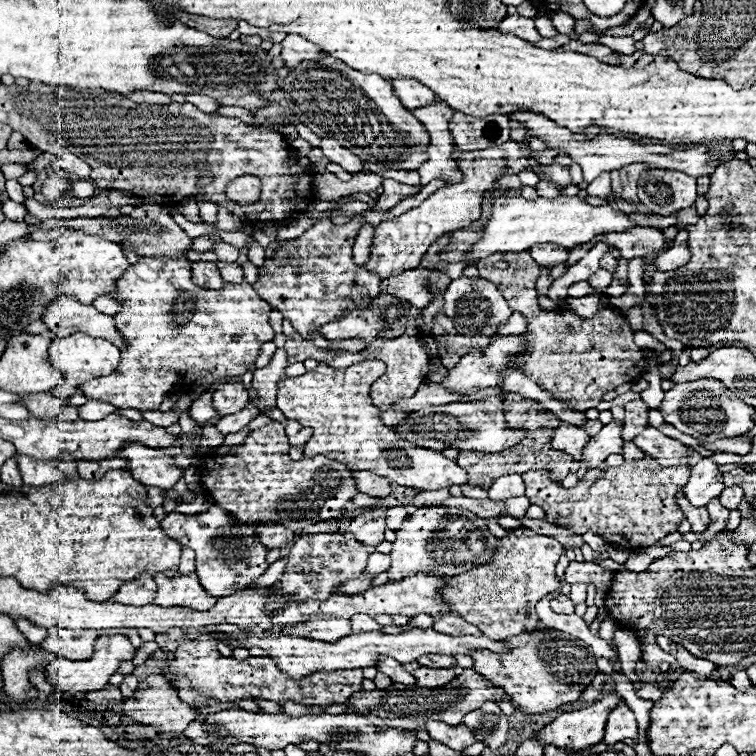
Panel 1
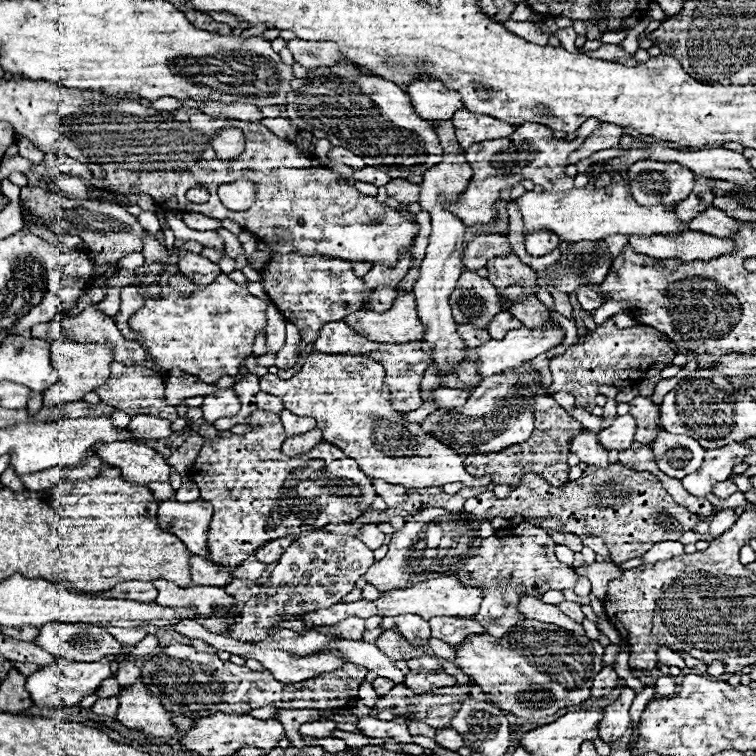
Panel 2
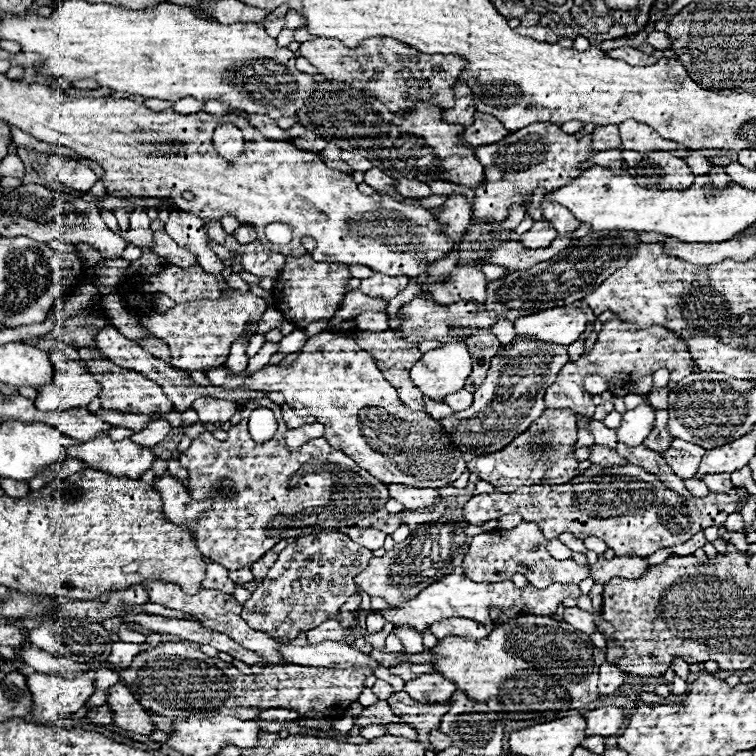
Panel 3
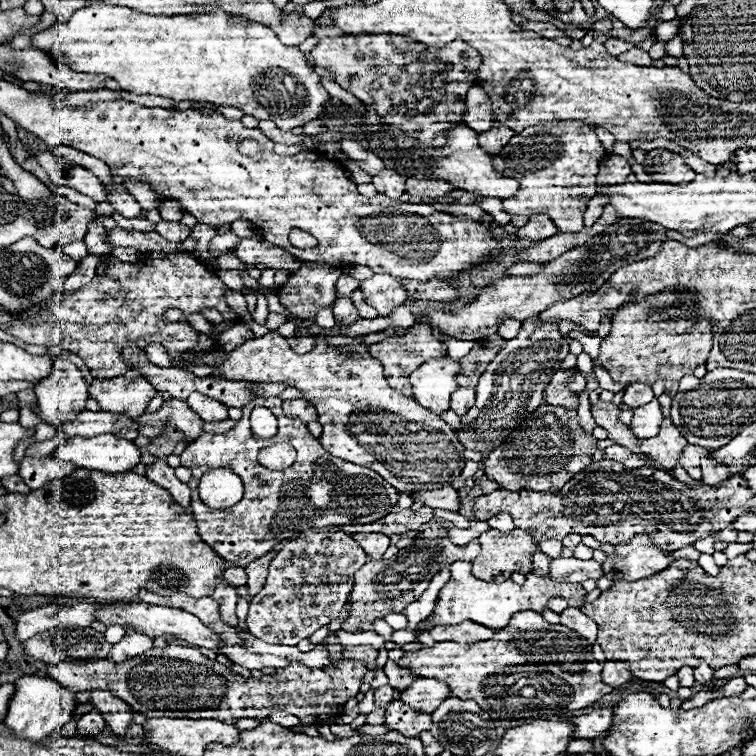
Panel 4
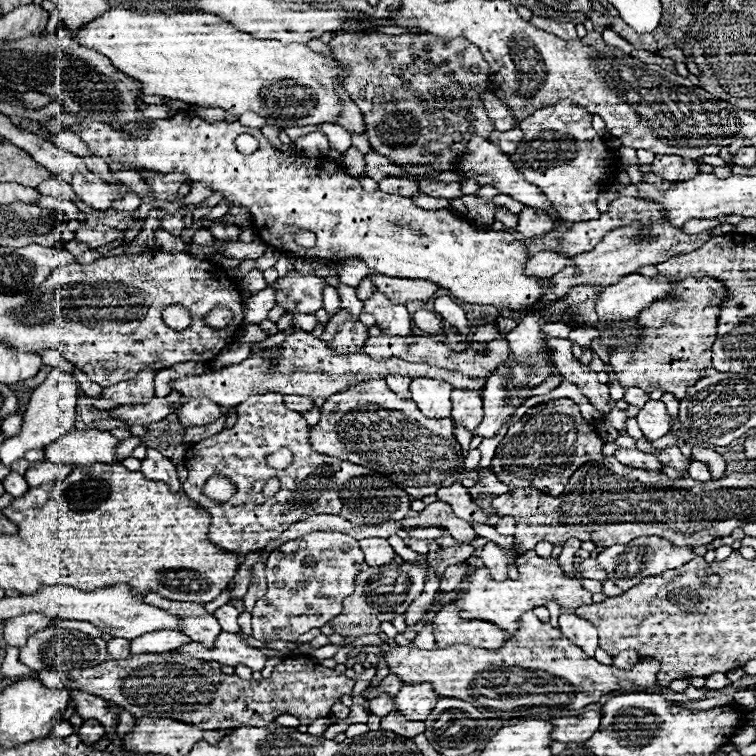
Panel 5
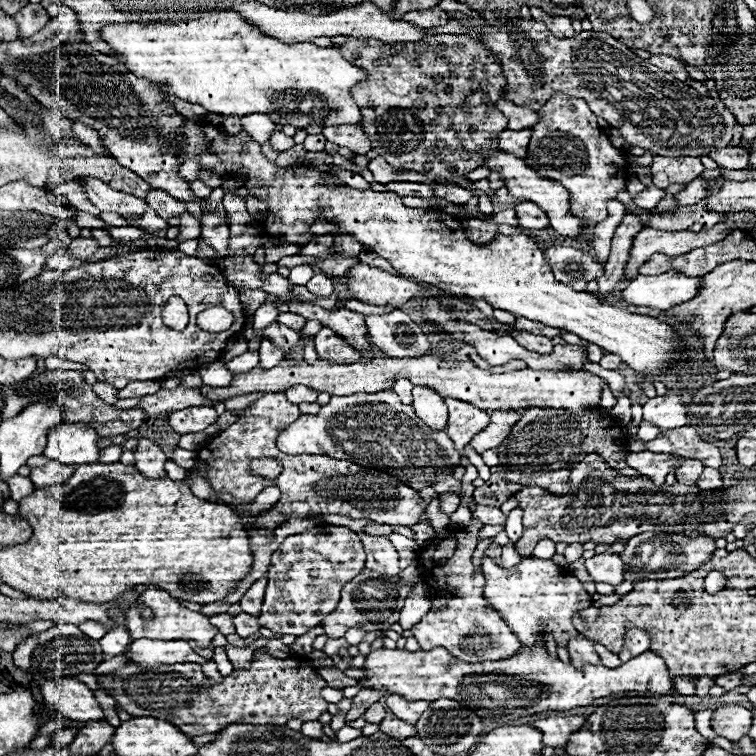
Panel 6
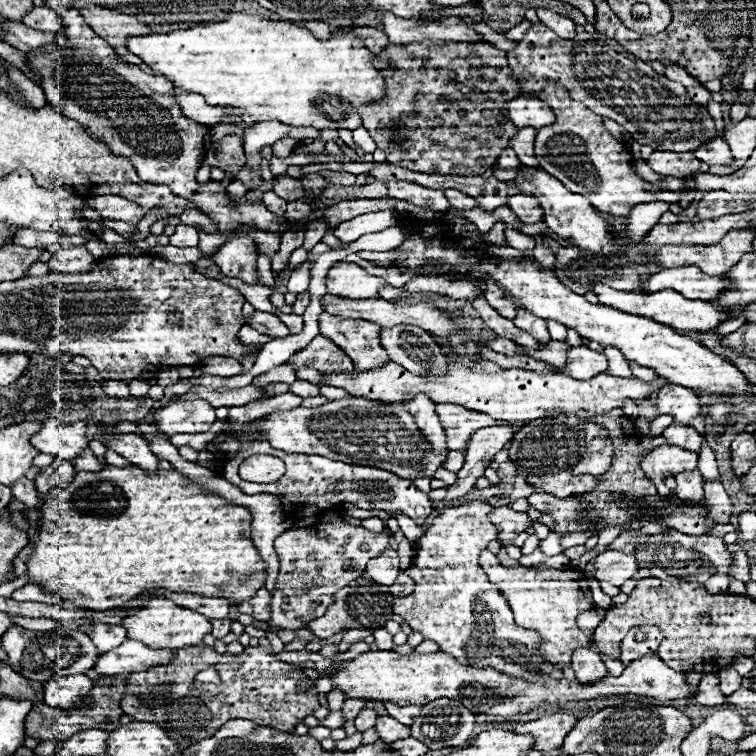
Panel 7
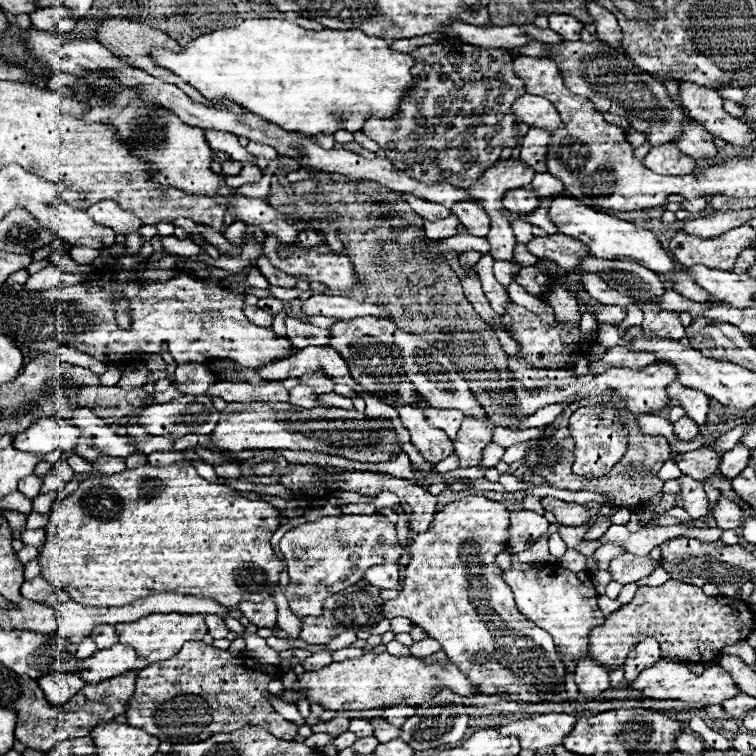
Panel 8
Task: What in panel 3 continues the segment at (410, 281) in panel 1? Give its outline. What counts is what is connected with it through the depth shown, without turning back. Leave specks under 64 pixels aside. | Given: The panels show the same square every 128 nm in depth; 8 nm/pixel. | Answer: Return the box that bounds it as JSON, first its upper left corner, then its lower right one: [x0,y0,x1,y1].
[324,290,386,331]

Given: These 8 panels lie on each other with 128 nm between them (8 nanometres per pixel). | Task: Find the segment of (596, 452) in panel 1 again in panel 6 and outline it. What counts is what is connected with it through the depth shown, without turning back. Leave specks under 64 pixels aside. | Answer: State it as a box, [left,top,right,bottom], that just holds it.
[644,390,688,432]

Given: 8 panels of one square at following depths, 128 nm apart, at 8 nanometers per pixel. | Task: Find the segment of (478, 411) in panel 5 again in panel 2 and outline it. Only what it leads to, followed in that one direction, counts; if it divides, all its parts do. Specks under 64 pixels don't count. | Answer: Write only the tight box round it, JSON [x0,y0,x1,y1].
[432,388,468,408]

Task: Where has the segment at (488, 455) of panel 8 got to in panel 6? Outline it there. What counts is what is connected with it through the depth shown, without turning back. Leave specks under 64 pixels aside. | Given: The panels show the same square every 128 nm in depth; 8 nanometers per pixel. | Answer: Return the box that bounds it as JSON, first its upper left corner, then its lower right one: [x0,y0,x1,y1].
[440,412,520,514]

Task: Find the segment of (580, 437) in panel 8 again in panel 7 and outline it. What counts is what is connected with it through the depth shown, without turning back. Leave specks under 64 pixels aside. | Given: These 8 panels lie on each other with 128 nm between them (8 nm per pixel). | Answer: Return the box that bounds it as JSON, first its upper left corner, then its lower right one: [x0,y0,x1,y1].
[571,422,614,477]

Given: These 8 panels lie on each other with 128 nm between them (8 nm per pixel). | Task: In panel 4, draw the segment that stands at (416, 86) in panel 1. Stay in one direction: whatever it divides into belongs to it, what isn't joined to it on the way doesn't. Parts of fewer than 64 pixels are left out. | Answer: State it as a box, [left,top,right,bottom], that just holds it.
[464,86,496,132]

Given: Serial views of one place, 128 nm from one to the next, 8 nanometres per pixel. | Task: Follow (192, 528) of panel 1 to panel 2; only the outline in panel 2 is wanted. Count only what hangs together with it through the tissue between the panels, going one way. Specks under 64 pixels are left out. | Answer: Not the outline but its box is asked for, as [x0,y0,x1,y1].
[158,498,212,558]

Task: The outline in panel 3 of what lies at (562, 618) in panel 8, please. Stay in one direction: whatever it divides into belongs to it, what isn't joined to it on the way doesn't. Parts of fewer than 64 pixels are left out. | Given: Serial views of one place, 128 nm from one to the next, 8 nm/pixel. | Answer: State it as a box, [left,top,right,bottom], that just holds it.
[378,566,582,632]

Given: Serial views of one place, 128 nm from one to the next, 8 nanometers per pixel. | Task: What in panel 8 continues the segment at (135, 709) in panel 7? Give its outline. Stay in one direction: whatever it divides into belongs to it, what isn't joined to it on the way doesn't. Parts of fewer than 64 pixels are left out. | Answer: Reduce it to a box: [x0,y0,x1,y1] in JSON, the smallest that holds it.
[126,642,298,742]

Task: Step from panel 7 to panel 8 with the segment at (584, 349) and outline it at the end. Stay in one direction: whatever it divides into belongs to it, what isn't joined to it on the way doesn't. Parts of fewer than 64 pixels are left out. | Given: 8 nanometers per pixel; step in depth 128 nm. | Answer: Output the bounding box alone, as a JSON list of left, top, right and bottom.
[590,346,656,374]

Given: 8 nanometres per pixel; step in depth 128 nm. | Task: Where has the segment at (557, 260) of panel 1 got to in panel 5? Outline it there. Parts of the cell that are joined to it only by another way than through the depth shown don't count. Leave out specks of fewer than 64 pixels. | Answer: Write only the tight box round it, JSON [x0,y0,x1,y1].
[516,208,556,238]

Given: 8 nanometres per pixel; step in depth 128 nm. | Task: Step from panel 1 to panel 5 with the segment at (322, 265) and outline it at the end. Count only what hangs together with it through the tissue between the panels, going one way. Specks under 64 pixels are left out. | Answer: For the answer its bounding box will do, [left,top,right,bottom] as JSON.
[270,270,324,314]

